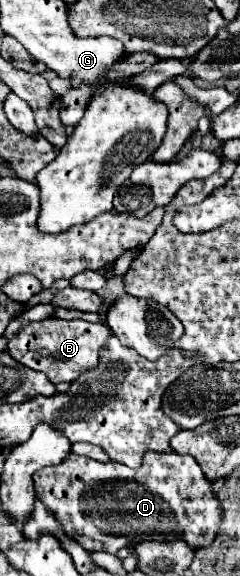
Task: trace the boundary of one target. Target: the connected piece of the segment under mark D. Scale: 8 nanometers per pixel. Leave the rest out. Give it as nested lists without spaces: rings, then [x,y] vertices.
[[[147,452],[139,470],[131,470],[111,460],[103,464],[87,456],[69,454],[63,464],[43,468],[33,478],[39,488],[37,498],[55,514],[63,534],[77,540],[85,550],[105,550],[115,554],[123,546],[131,546],[141,540],[163,542],[173,538],[187,540],[191,548],[205,548],[219,534],[219,524],[223,520],[223,508],[213,492],[213,482],[203,476],[203,470],[193,456],[181,456],[177,452]]]

